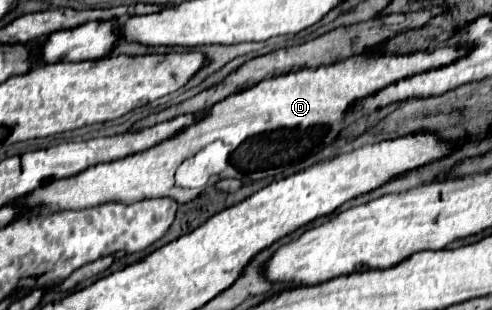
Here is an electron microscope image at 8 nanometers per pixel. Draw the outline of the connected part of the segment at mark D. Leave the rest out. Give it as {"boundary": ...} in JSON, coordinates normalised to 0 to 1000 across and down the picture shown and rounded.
{"boundary":[[[919,142],[825,181],[732,174],[671,213],[545,252],[520,271],[516,284],[480,297],[447,323],[427,355],[419,355],[398,400],[374,413],[374,426],[362,426],[358,439],[346,439],[341,452],[329,452],[325,465],[293,490],[276,490],[248,516],[195,529],[179,542],[179,555],[163,555],[146,574],[138,568],[138,581],[108,581],[73,606],[65,632],[49,632],[49,658],[81,658],[81,671],[73,671],[73,684],[49,684],[49,697],[171,677],[220,652],[268,658],[325,632],[341,632],[374,658],[382,645],[394,645],[402,623],[394,623],[398,616],[392,610],[358,600],[358,542],[435,452],[451,452],[455,465],[472,471],[472,529],[463,555],[455,555],[455,568],[504,581],[569,568],[589,535],[626,516],[659,471],[679,458],[679,445],[699,413],[703,355],[720,323],[752,310],[817,252],[866,232],[870,219],[894,219],[902,206],[915,206],[935,181],[943,181],[943,155],[927,155]]]}

